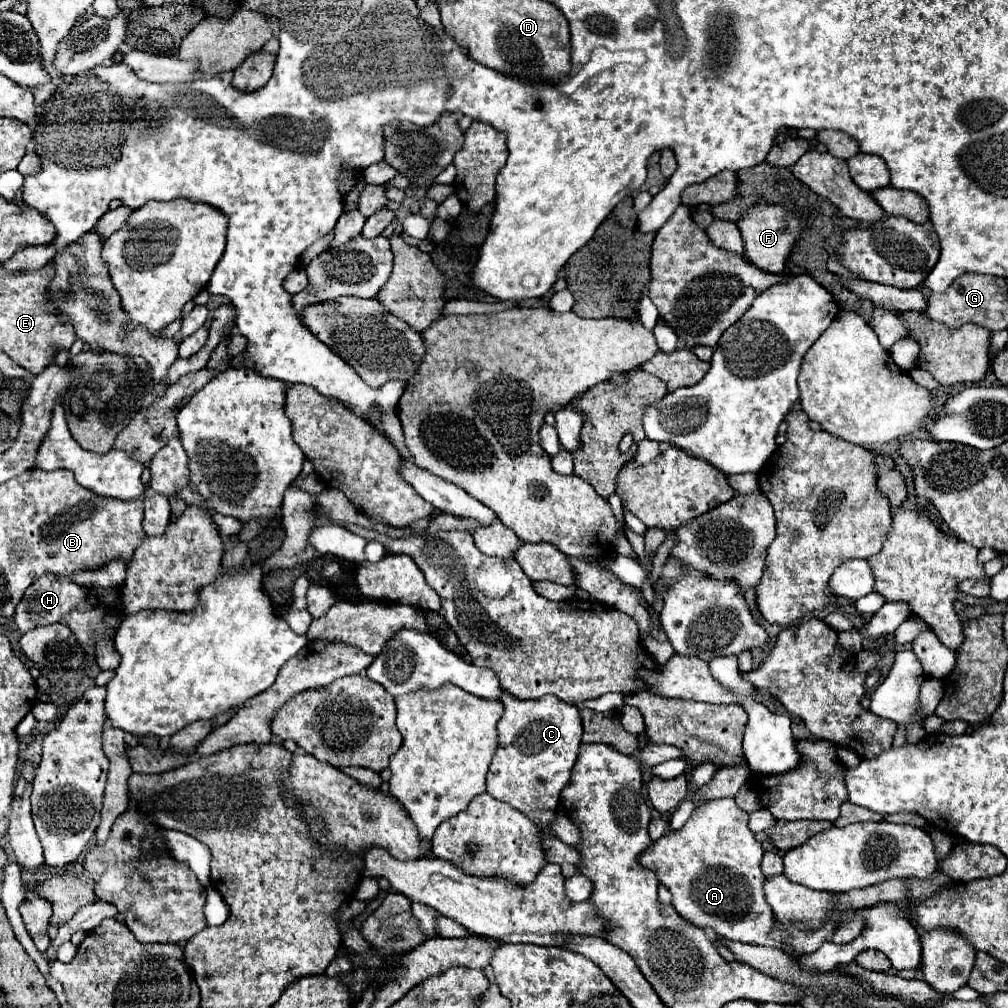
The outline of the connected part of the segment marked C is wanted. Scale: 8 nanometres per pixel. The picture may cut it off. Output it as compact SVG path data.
M503 691L501 701L505 705L505 713L499 721L499 747L487 775L487 793L509 803L539 827L539 837L549 863L571 863L579 867L579 851L555 837L549 827L557 817L561 787L569 781L571 767L577 759L583 735L579 709L555 695L521 701Z

